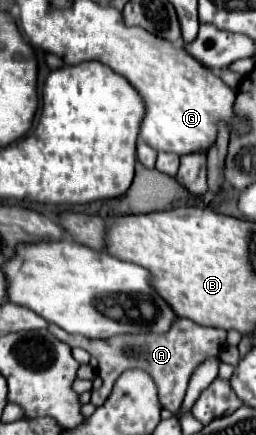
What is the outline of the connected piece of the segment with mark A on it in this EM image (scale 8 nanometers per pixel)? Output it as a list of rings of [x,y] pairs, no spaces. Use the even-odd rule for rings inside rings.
[[[175,318],[171,328],[165,334],[119,334],[119,336],[111,336],[107,340],[97,340],[97,338],[85,338],[85,336],[73,336],[67,334],[65,330],[61,330],[55,324],[49,324],[47,330],[57,336],[61,342],[69,344],[69,346],[79,346],[83,350],[87,350],[93,358],[97,358],[99,368],[97,374],[103,380],[103,386],[99,390],[93,390],[91,394],[91,402],[95,406],[101,406],[107,398],[109,392],[115,384],[115,380],[125,372],[125,370],[133,370],[139,368],[143,372],[147,372],[159,392],[159,402],[163,408],[171,410],[173,414],[181,408],[181,402],[185,398],[185,390],[189,384],[189,378],[193,374],[193,370],[209,356],[219,356],[221,346],[225,344],[225,330],[219,328],[205,328],[205,326],[197,326],[195,322],[189,322],[185,318]]]

